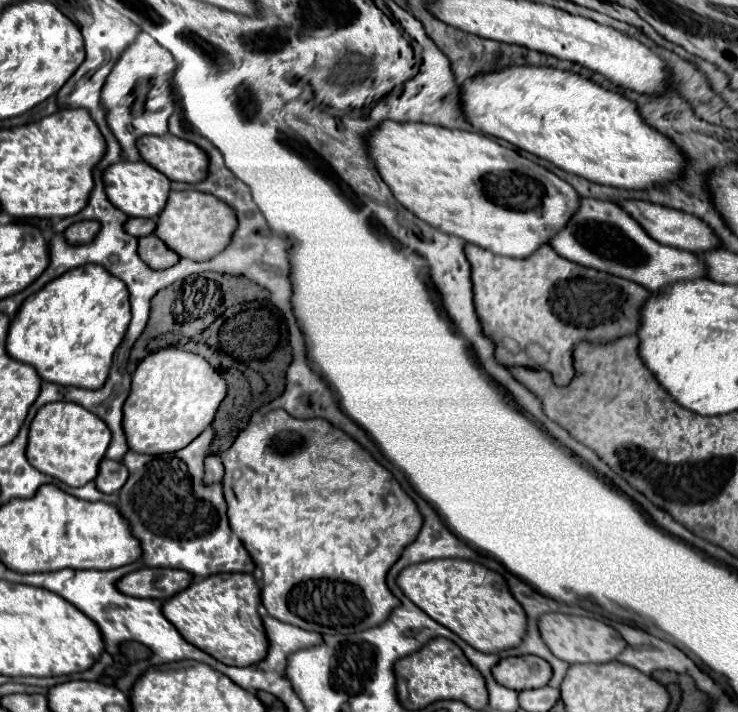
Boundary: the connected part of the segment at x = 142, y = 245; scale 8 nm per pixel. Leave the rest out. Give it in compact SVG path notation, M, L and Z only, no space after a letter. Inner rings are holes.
M154 234L138 240L138 256L154 270L170 268L180 260L178 254L172 252L168 246L164 246L164 242L158 240Z

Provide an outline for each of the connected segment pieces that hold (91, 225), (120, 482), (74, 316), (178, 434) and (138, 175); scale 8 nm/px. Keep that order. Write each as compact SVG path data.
M84 220L84 222L76 222L70 228L66 228L64 238L68 244L88 244L92 242L92 238L96 236L96 232L100 230L100 224L94 220Z
M104 458L100 462L100 472L98 472L94 484L100 492L112 494L112 492L118 492L124 486L126 478L128 478L128 470L120 462Z
M88 264L76 270L68 270L60 278L54 278L40 292L28 296L22 302L18 314L12 318L8 328L6 352L18 362L34 366L38 376L46 382L98 390L108 376L114 350L122 342L128 322L130 322L130 302L124 282L106 272L102 266Z
M164 348L148 354L138 364L128 396L124 402L128 448L138 454L166 454L182 450L210 426L226 396L226 382L202 356L178 348Z
M120 160L112 166L108 166L102 174L102 182L104 182L108 200L130 218L134 218L134 216L156 218L162 212L168 192L170 192L170 180L162 172L158 172L156 168L152 168L150 164L146 164L142 160L138 160L138 162Z

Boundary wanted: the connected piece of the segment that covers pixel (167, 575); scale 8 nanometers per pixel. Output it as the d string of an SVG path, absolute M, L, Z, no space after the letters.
M140 568L122 576L116 582L116 588L122 594L134 598L152 598L152 600L166 600L176 592L184 590L192 582L192 576L182 570L172 568Z

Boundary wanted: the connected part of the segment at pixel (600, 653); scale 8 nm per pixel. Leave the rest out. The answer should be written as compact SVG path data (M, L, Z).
M550 612L550 614L540 616L538 628L540 628L540 636L548 644L550 652L556 658L560 658L568 664L576 664L576 662L582 662L582 664L612 662L626 648L624 638L612 626L608 626L604 622L598 622L598 620L592 620L592 618Z

